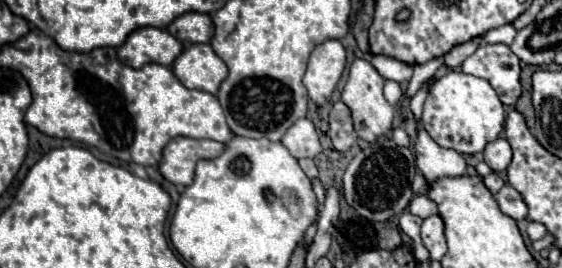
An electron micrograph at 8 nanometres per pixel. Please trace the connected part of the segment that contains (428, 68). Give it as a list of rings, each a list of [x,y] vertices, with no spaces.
[[[437,56],[437,58],[433,58],[433,60],[425,62],[425,64],[417,64],[417,66],[415,66],[413,78],[409,80],[409,86],[407,86],[407,98],[411,98],[411,96],[421,88],[421,84],[423,84],[425,80],[431,80],[431,78],[437,74],[437,70],[441,68],[441,62],[443,62],[443,56]]]

